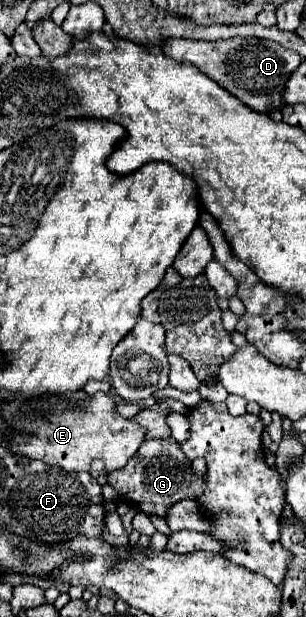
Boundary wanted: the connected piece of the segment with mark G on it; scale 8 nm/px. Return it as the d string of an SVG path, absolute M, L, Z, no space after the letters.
M174 437L146 439L144 445L140 445L136 457L132 457L132 461L124 465L124 469L108 473L108 483L114 489L118 489L118 493L126 501L134 503L138 511L150 517L152 515L166 517L166 509L170 509L170 505L174 505L180 499L198 499L206 489L206 479L194 475L190 459L182 453Z

